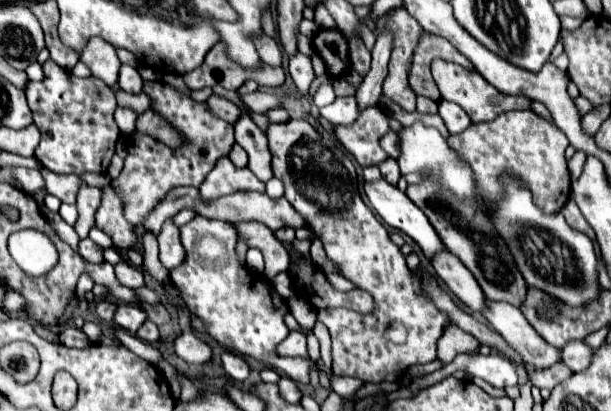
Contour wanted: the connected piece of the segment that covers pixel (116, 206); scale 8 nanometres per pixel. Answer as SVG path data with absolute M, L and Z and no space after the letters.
M106 184L102 186L102 202L95 214L95 226L108 234L114 245L130 249L137 244L134 226L124 218L124 202L118 192Z

